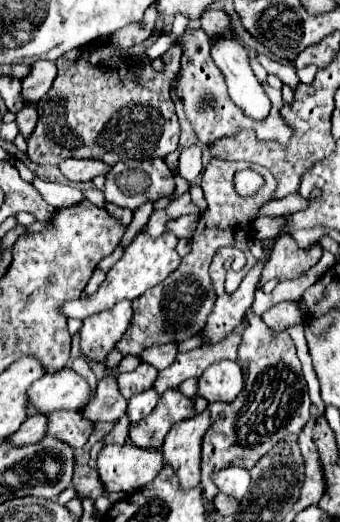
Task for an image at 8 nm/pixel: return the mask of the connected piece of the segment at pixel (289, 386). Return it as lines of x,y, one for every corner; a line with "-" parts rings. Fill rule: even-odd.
252,308
246,310
246,318
250,326
244,330
244,346
240,346
238,360
242,360
246,380
244,380
244,390
236,396
234,402
212,402
208,404
212,424
208,432
204,434
202,440
202,488
204,494
212,506
214,496
218,494
218,486
212,482
212,474
216,474
222,468
228,466
240,466
250,470
266,452
272,450
272,446
284,438
284,434
300,434
304,428
304,422
310,418
310,396
308,396
308,386
302,376
302,364
296,356
296,346
292,338
286,332
274,332
266,322
252,312

